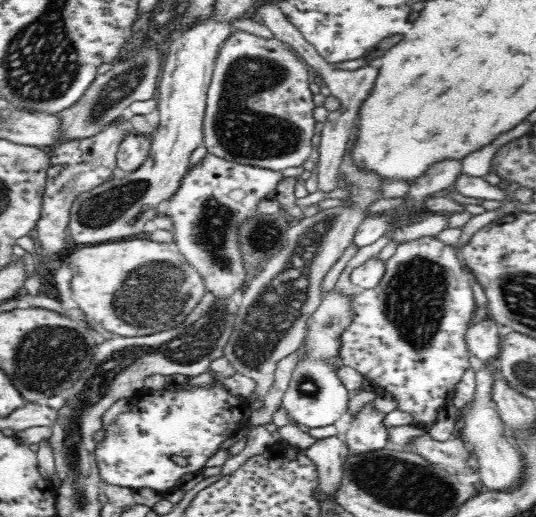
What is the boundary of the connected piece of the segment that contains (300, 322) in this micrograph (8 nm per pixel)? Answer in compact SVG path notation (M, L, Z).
M357 125L348 138L348 148L345 151L342 165L340 166L340 176L342 176L342 187L347 191L346 197L342 199L344 204L324 209L315 215L306 217L300 222L291 223L287 232L287 243L279 255L270 259L266 267L257 277L250 282L250 286L239 296L239 309L234 323L234 330L224 349L224 354L233 365L236 373L251 378L256 381L255 394L264 397L275 381L275 370L279 362L287 357L294 350L298 350L300 344L307 335L307 326L310 315L319 307L323 300L320 284L332 265L339 260L346 247L353 242L358 226L369 214L368 208L376 201L384 198L382 186L390 180L385 180L373 170L366 170L356 165L352 150L354 150L357 139Z

